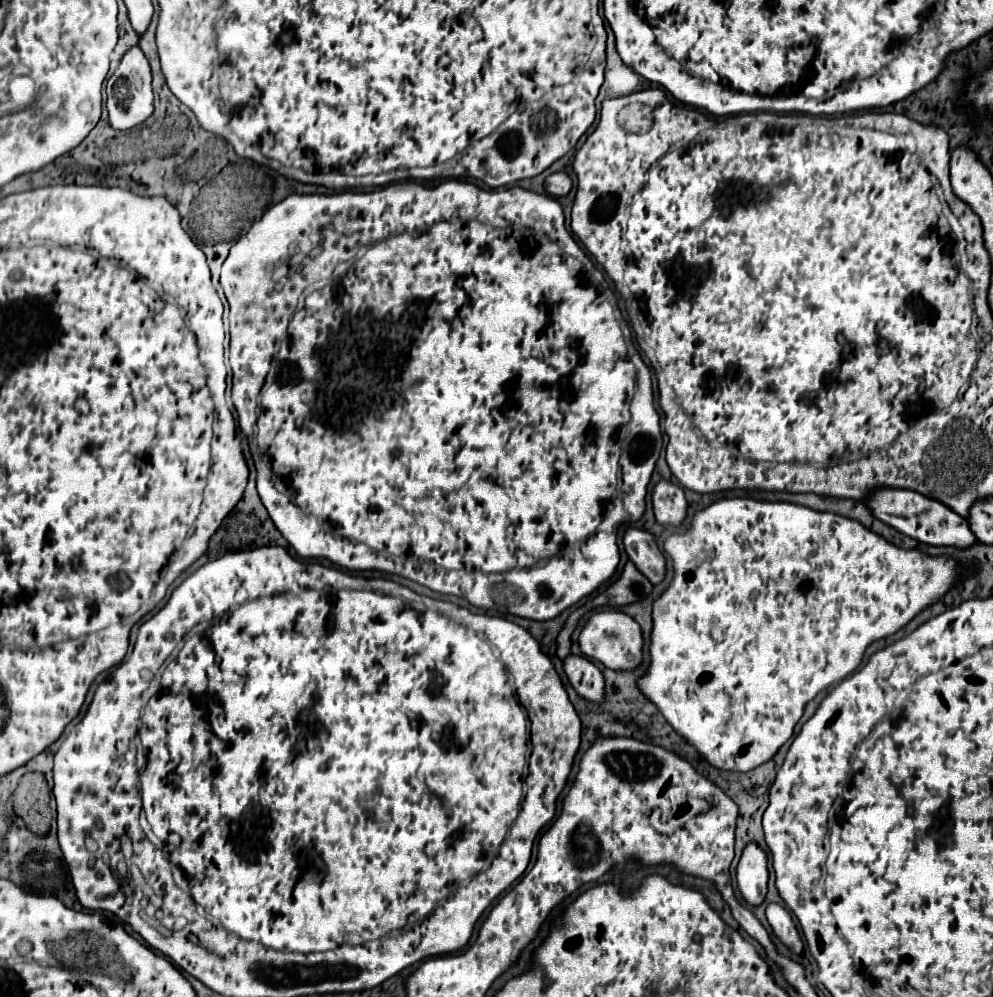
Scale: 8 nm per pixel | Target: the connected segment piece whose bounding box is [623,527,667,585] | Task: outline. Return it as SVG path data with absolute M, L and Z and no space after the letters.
M627 529L625 533L625 551L629 559L635 563L635 567L653 583L659 585L665 579L667 567L665 567L665 557L659 551L653 535L643 529Z

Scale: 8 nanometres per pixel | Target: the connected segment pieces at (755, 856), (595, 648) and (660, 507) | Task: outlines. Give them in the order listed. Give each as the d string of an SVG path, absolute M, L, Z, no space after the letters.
M747 843L737 865L737 885L745 901L759 905L767 895L767 853L755 843Z
M603 611L593 615L581 631L579 645L587 657L601 661L605 667L613 671L635 671L643 663L641 627L637 625L637 621L633 621L629 615L621 611Z
M659 481L653 489L653 509L655 519L661 525L679 527L687 517L687 499L679 485L669 481Z

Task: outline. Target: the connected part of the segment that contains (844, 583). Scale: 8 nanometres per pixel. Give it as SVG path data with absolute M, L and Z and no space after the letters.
M721 499L693 517L691 529L675 533L665 541L665 551L673 559L673 583L653 605L653 633L651 633L651 667L645 677L639 679L639 687L647 699L651 699L673 729L685 737L697 751L717 769L729 771L751 771L767 763L779 747L793 735L797 721L805 705L823 689L851 675L863 661L865 649L881 637L897 633L909 623L921 609L935 603L951 585L961 577L961 569L953 559L927 557L915 549L899 549L887 543L883 537L865 529L861 523L833 515L819 513L795 503L769 503L755 499Z

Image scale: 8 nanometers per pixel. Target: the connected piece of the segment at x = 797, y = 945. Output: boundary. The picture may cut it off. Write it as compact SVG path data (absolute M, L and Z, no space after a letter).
M769 903L767 905L767 921L769 925L773 927L773 933L793 951L793 953L801 953L803 951L803 941L801 941L801 935L795 927L795 921L791 917L791 913L777 905L777 903Z

